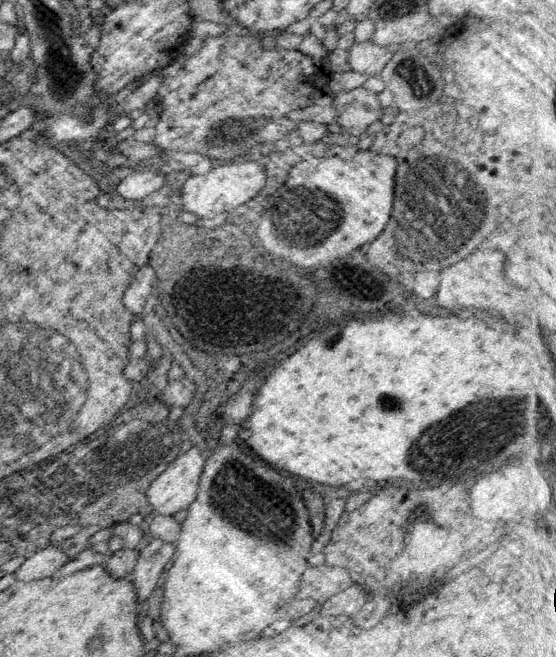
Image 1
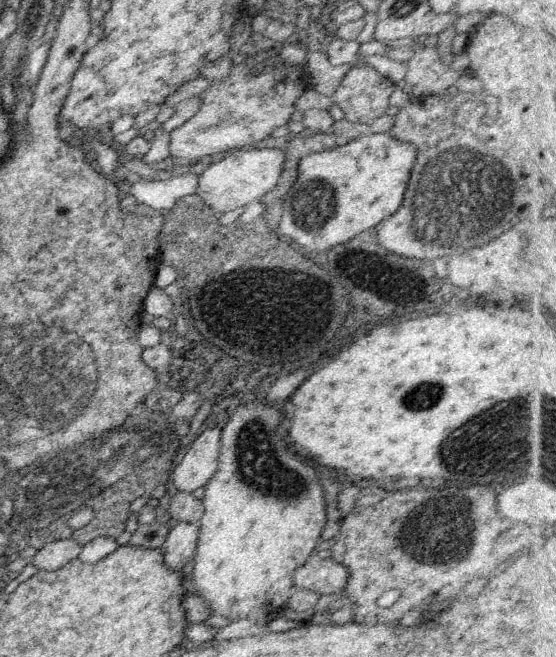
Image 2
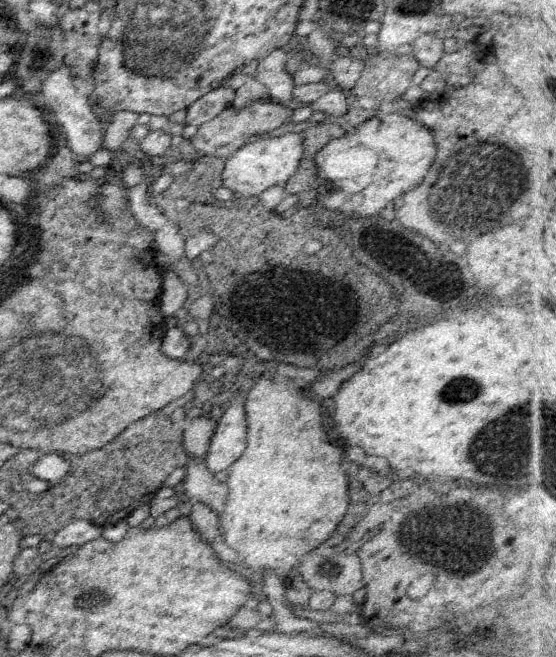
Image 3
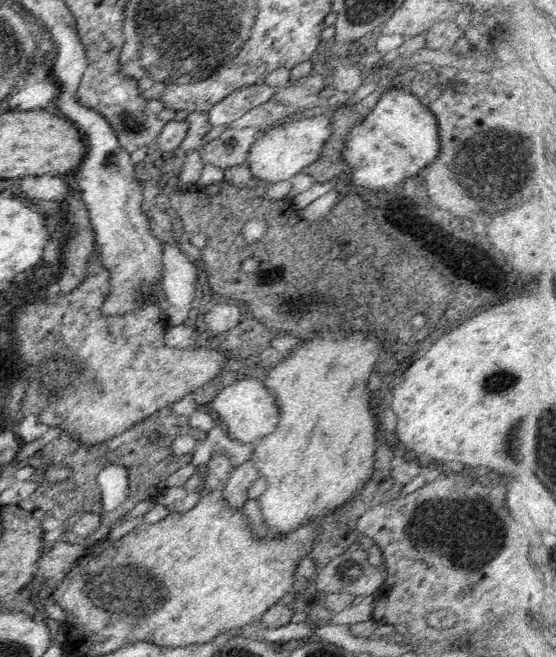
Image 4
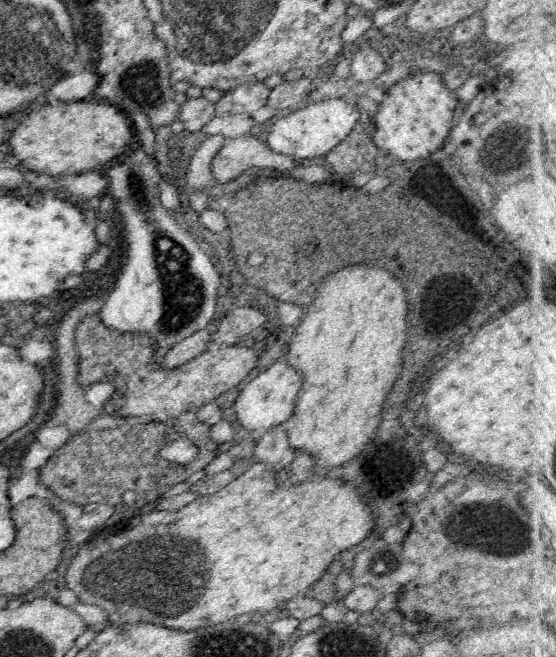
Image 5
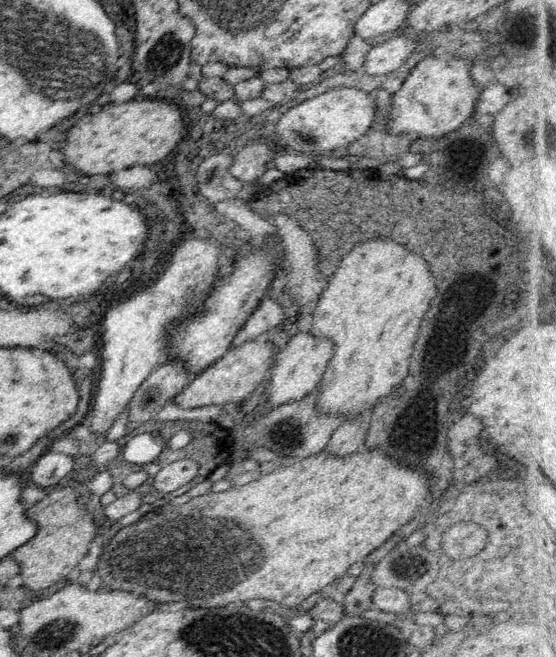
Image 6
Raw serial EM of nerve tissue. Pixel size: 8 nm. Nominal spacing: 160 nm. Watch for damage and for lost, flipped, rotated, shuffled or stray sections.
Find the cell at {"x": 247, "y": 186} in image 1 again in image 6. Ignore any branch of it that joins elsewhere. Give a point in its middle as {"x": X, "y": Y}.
{"x": 338, "y": 118}

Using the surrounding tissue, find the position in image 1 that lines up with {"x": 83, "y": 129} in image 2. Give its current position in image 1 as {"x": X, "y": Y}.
{"x": 87, "y": 121}

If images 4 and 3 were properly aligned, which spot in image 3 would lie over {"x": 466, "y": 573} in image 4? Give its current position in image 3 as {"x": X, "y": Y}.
{"x": 478, "y": 577}

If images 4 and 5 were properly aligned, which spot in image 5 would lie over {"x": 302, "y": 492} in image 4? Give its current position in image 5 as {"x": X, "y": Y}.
{"x": 298, "y": 488}

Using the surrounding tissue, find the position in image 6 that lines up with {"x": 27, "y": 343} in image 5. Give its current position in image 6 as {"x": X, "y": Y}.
{"x": 27, "y": 341}

